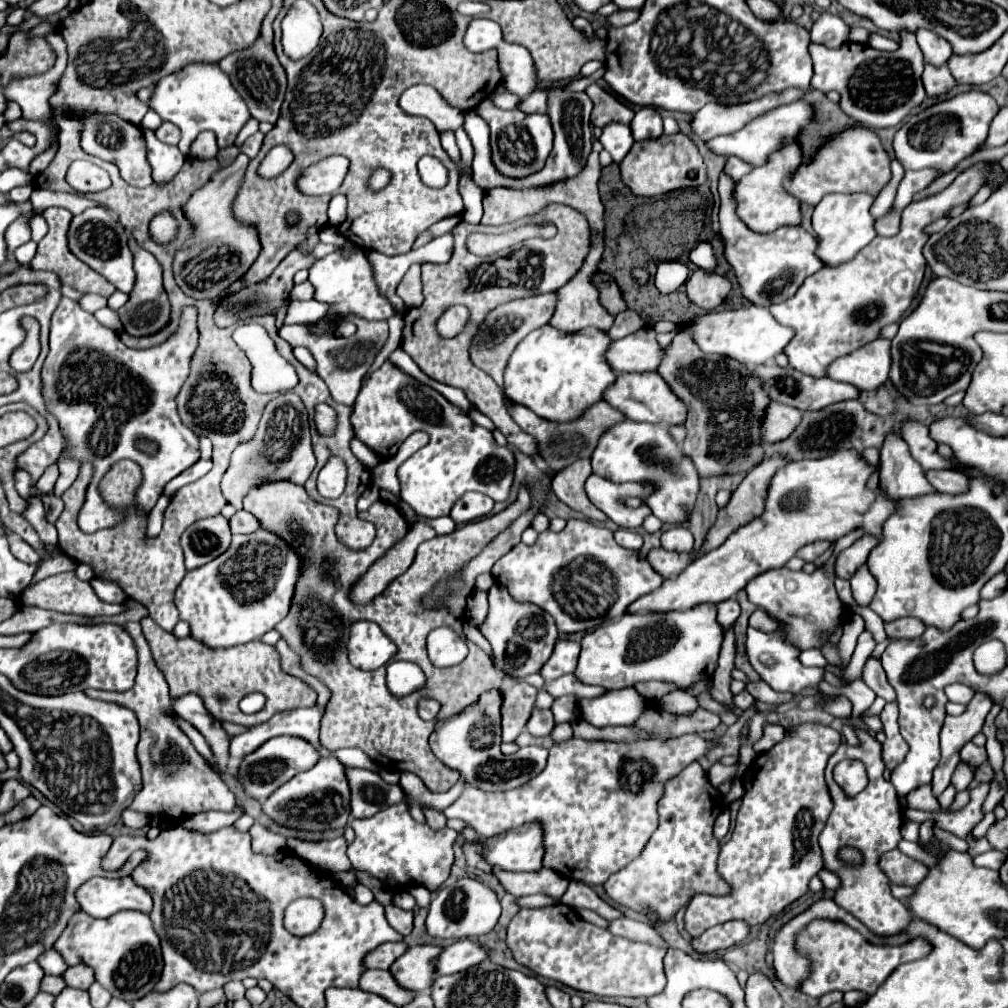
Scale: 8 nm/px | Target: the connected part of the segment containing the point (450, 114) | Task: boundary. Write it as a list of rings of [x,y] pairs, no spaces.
[[[411,86],[403,92],[399,106],[405,112],[415,114],[417,110],[423,110],[423,116],[427,116],[435,124],[437,132],[455,132],[463,124],[463,112],[451,108],[433,86]]]

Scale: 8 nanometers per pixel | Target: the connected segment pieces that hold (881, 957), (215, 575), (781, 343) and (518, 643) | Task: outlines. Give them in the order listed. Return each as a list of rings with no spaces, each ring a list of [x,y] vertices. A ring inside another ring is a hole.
[[[829,920],[811,922],[811,938],[809,938],[809,926],[807,926],[797,938],[797,948],[799,952],[805,952],[813,960],[811,976],[801,984],[801,992],[817,1000],[823,994],[835,992],[835,990],[839,992],[859,990],[871,996],[899,964],[917,960],[931,952],[931,944],[923,938],[917,938],[903,946],[875,946],[865,942],[863,936],[855,932],[853,928],[847,928],[845,924],[829,922]]]
[[[271,530],[233,536],[227,552],[203,568],[187,572],[177,588],[175,604],[181,620],[191,624],[191,636],[211,648],[229,648],[259,640],[289,612],[303,556]]]
[[[763,306],[721,310],[721,312],[711,312],[711,314],[699,316],[699,320],[693,324],[693,330],[699,340],[699,348],[703,352],[725,354],[725,356],[741,360],[749,366],[759,366],[759,364],[765,364],[767,360],[775,358],[791,342],[791,336],[795,336],[795,332],[791,332],[791,328],[779,324],[771,316],[771,312]]]
[[[499,584],[489,590],[489,614],[485,622],[479,624],[479,632],[491,644],[493,666],[511,678],[525,678],[539,672],[557,642],[555,620],[535,604],[521,604],[513,600],[507,588]]]

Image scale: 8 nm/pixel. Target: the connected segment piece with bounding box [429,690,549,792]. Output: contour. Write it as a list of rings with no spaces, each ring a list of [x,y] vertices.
[[[499,690],[485,692],[477,704],[473,704],[467,710],[463,710],[461,714],[455,714],[455,716],[447,718],[445,722],[441,722],[441,726],[429,738],[431,750],[435,752],[435,756],[447,768],[459,770],[461,778],[465,780],[467,786],[477,786],[483,792],[503,792],[503,790],[523,786],[525,782],[529,782],[531,778],[535,778],[537,774],[543,772],[543,768],[547,764],[547,756],[549,756],[547,748],[533,746],[533,750],[517,752],[515,758],[519,758],[521,762],[515,764],[511,758],[511,764],[501,764],[505,760],[505,756],[499,750],[499,744],[501,744],[499,706],[501,706],[501,692]]]

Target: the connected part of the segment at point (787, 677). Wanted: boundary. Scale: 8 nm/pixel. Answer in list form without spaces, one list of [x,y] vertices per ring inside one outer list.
[[[747,628],[747,658],[753,670],[775,690],[775,692],[791,692],[797,694],[807,686],[819,686],[823,680],[823,668],[805,668],[799,662],[799,650],[783,642],[779,632],[759,632],[755,628]]]

